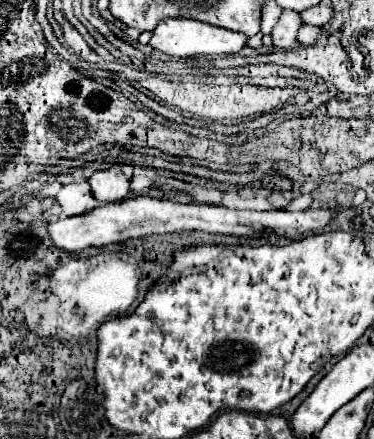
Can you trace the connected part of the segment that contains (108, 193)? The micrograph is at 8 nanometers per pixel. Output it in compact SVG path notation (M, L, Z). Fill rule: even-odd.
M112 166L110 170L98 170L90 178L92 186L92 196L100 204L110 204L110 202L120 202L128 196L130 192L130 182L120 170L120 166Z

